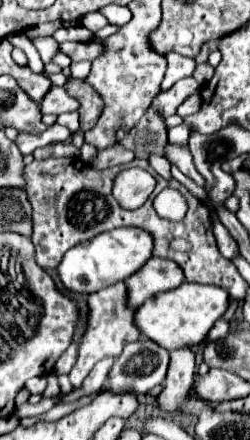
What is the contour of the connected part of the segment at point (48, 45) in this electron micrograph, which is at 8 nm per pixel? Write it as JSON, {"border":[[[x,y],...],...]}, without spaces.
{"border":[[[38,37],[34,41],[34,45],[36,45],[36,49],[38,49],[38,53],[40,53],[42,61],[44,61],[44,65],[50,63],[52,57],[54,57],[54,53],[58,51],[58,43],[54,39],[50,39],[50,37]]]}

